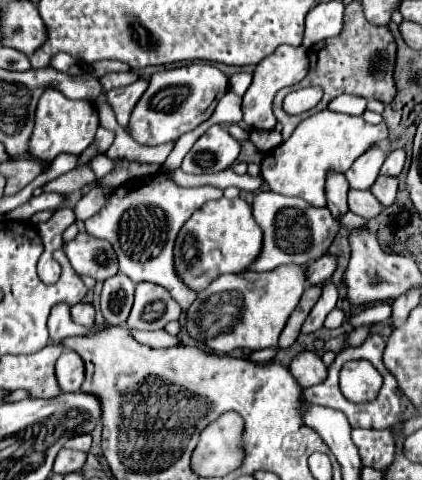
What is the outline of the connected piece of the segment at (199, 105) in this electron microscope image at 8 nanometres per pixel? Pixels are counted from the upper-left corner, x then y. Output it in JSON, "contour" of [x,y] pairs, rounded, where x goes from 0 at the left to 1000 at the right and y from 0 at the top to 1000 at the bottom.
{"contour":[[[462,129],[453,138],[429,138],[363,154],[348,192],[334,200],[310,238],[306,271],[315,292],[358,304],[396,300],[400,292],[424,292],[424,283],[462,271],[505,238],[509,217],[519,208],[519,188],[528,200],[543,179],[538,171],[543,163],[495,129]]]}

